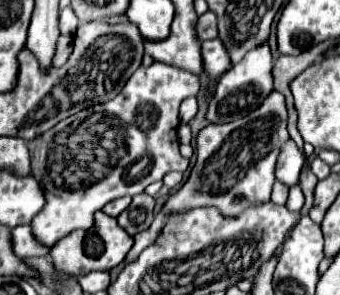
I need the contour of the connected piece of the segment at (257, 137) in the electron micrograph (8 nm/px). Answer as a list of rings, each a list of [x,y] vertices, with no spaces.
[[[275,89],[263,99],[263,103],[255,111],[241,117],[239,121],[203,127],[195,139],[197,161],[191,169],[189,179],[165,199],[151,227],[133,237],[135,243],[125,257],[125,263],[127,265],[133,263],[143,249],[147,249],[157,241],[171,213],[185,213],[197,207],[217,207],[223,217],[239,217],[245,209],[267,203],[271,195],[271,185],[275,181],[273,175],[275,161],[287,137],[289,133],[287,133],[285,99]]]

